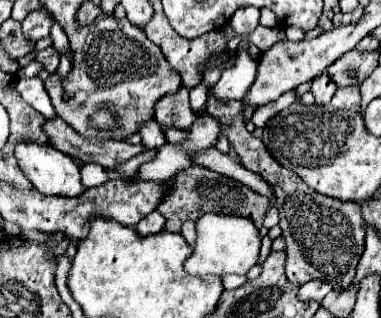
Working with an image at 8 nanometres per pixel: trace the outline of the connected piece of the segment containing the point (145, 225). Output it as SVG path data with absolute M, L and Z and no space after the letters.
M151 212L149 216L145 216L137 226L135 226L135 232L139 236L151 236L151 234L157 234L161 232L165 226L165 218L159 214L159 212Z

